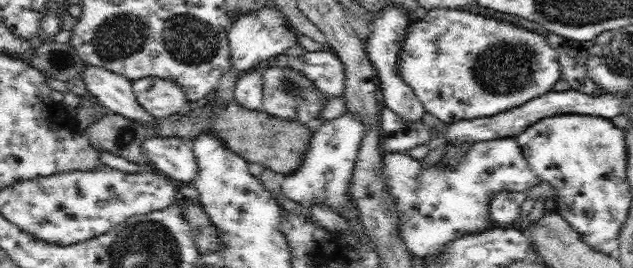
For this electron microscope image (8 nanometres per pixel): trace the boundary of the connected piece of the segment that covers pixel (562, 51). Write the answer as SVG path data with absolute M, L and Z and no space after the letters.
M549 32L548 39L558 54L560 79L566 80L574 90L591 95L598 93L599 86L586 69L588 56L585 43L552 32Z

